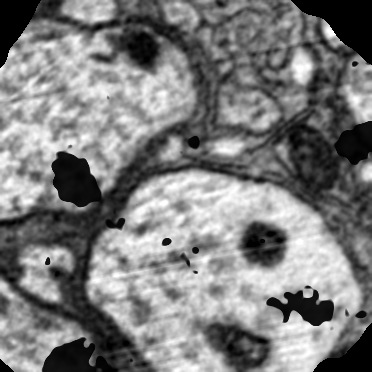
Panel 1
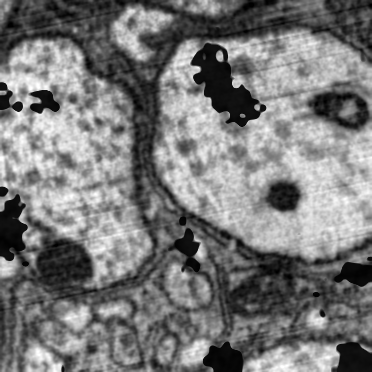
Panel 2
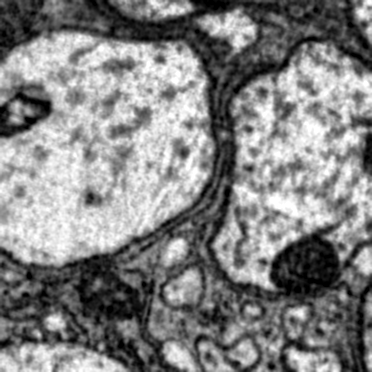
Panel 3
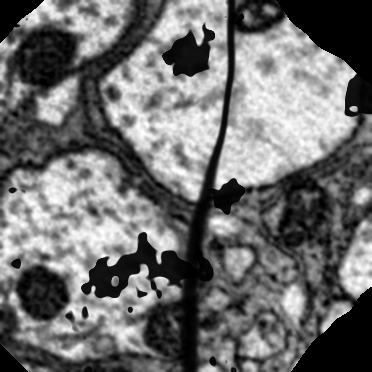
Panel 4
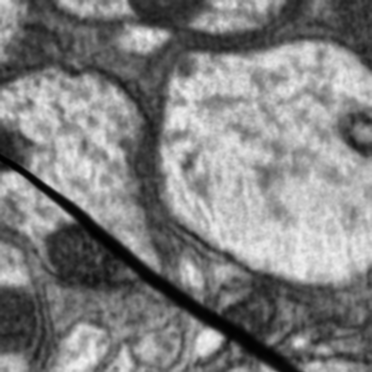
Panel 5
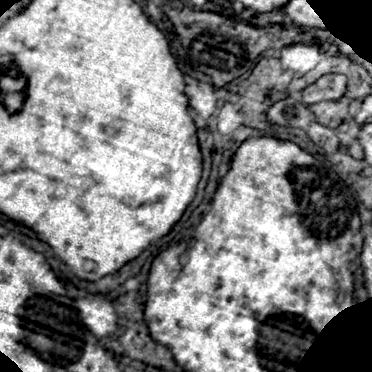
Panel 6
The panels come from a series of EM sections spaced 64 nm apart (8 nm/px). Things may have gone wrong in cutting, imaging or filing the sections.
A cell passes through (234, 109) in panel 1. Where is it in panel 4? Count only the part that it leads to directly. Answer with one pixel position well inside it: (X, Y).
(237, 260)

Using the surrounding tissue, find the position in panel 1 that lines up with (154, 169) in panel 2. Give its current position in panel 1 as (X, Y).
(150, 177)

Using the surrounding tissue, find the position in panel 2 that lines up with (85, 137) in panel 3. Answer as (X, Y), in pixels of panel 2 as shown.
(286, 137)

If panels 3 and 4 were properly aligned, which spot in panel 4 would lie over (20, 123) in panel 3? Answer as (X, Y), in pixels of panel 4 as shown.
(252, 26)

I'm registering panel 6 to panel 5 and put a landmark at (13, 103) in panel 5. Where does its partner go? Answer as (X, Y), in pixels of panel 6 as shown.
(235, 369)

